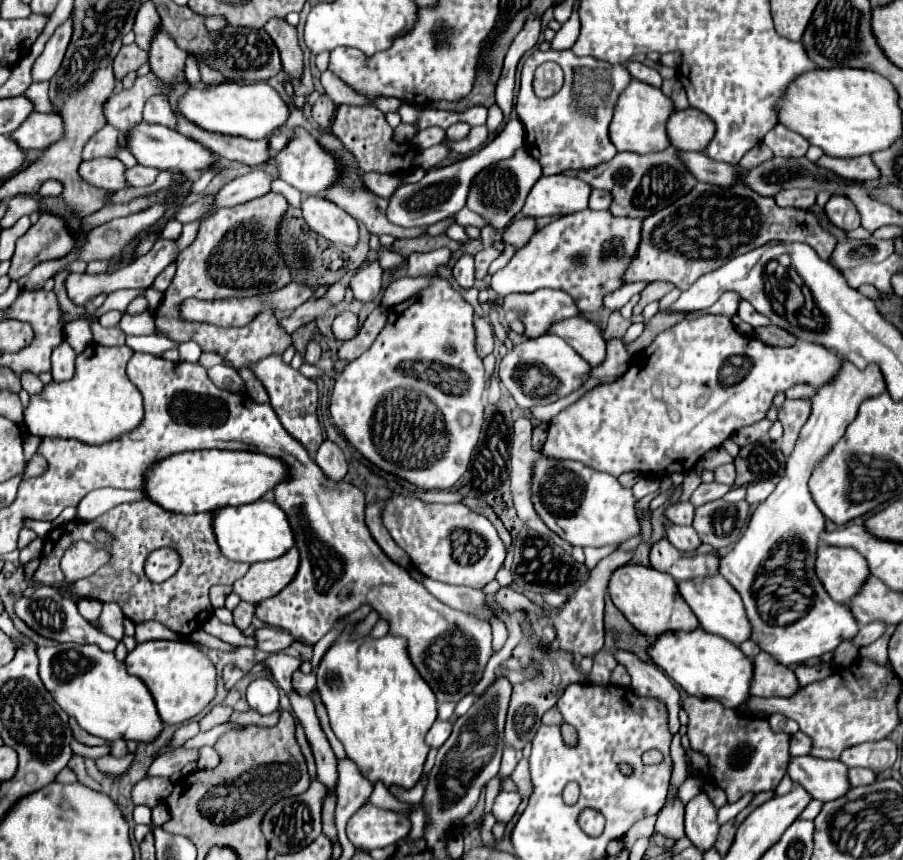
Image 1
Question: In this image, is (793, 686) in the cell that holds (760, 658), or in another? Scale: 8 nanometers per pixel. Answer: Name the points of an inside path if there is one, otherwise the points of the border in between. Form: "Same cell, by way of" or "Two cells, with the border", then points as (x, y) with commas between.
Same cell, by way of (777, 670)

